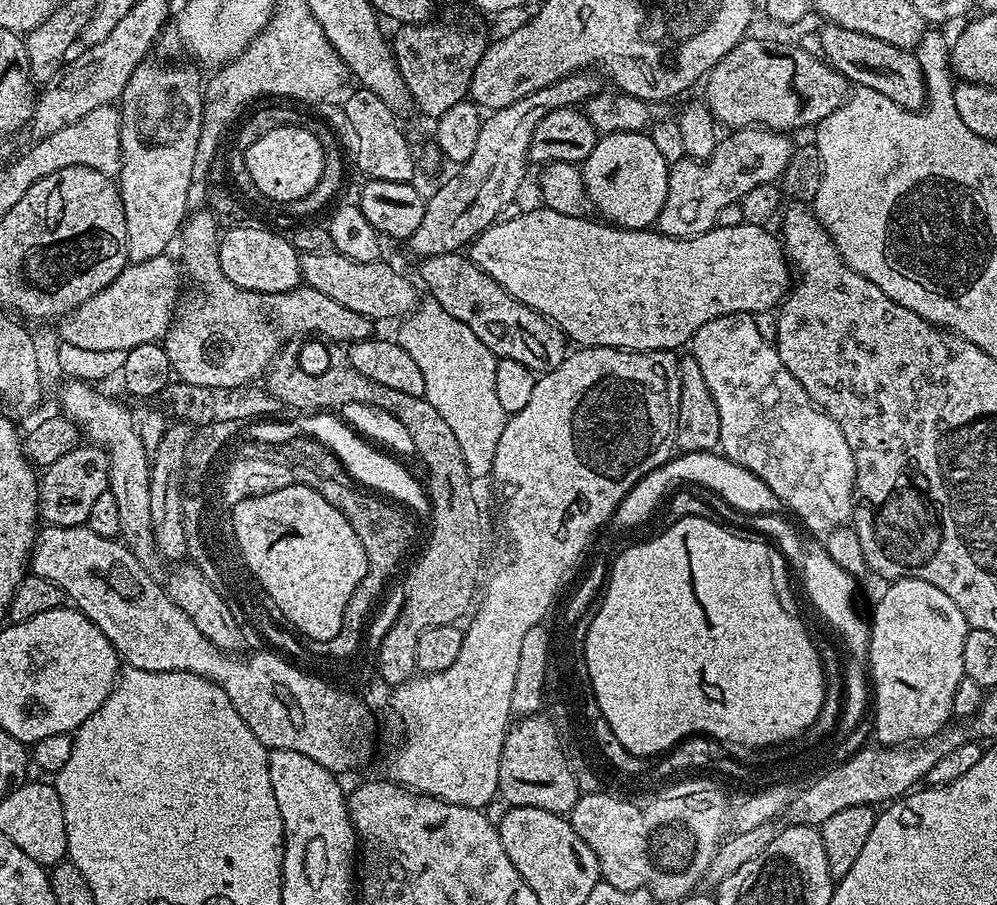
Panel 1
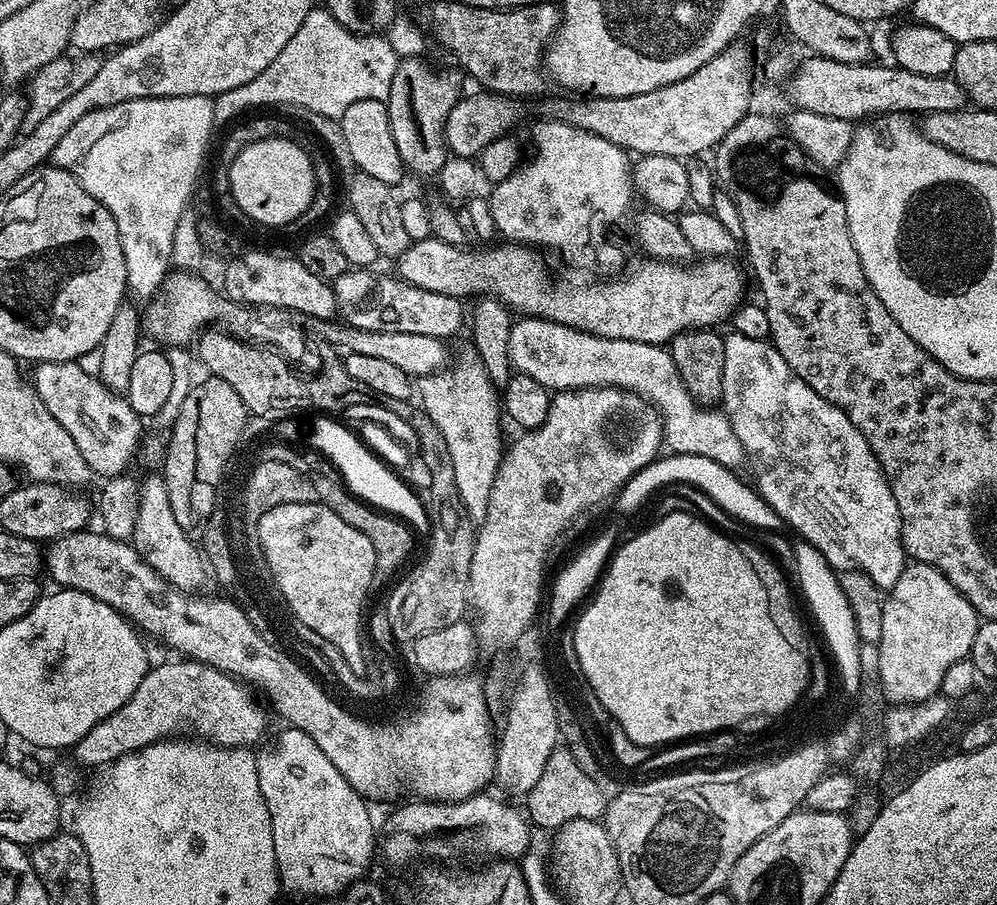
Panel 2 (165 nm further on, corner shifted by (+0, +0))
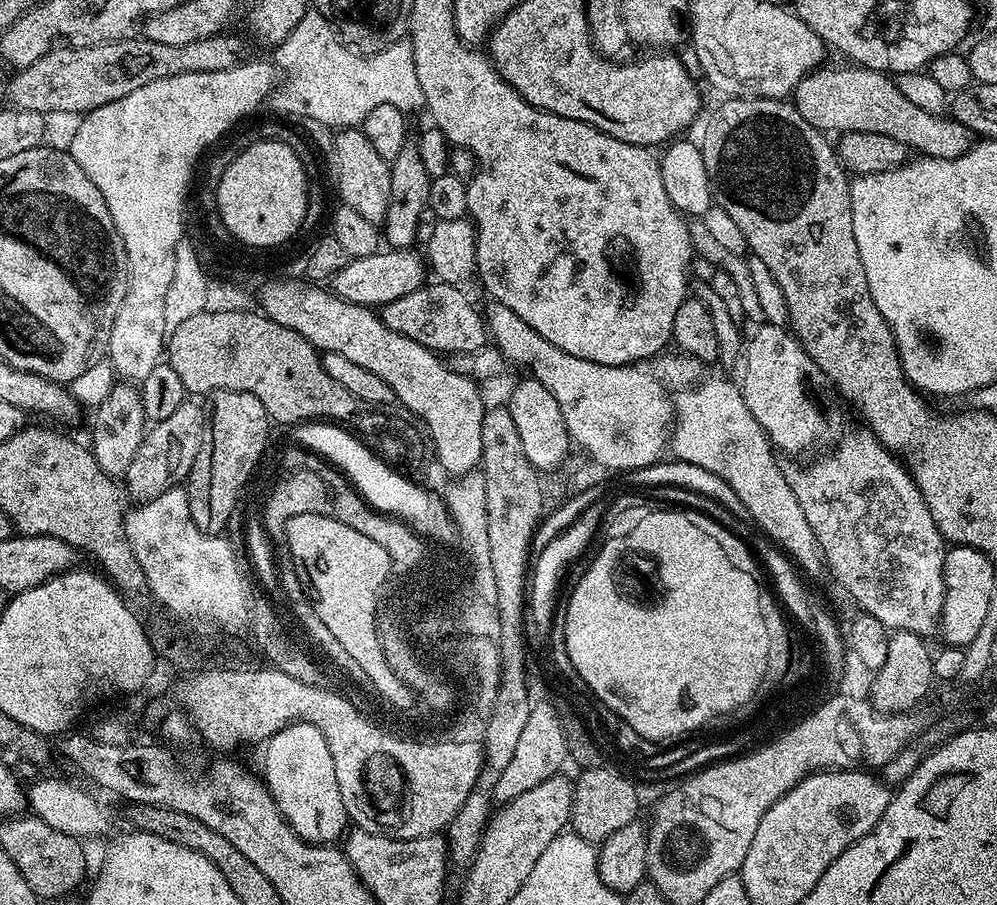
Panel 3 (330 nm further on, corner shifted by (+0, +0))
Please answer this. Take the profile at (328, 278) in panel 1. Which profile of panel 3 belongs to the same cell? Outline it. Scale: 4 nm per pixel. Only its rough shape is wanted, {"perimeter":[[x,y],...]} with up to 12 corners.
{"perimeter":[[425,283],[378,315],[431,352],[486,344],[463,287]]}

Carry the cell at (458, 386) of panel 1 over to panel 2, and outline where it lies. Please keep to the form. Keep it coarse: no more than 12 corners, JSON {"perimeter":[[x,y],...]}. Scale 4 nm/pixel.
{"perimeter":[[479,354],[421,376],[455,499],[483,520],[502,459],[502,404]]}

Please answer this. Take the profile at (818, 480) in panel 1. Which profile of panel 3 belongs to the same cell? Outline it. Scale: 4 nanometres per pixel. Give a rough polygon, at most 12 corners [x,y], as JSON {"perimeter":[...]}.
{"perimeter":[[867,426],[783,469],[827,571],[928,638],[944,536]]}

